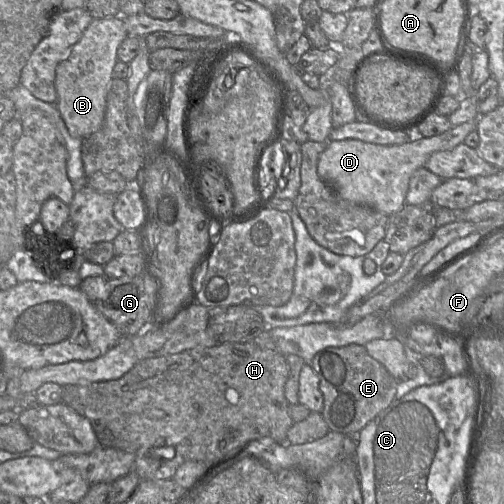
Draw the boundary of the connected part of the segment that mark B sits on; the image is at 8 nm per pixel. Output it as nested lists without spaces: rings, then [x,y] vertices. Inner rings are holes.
[[[105,17],[92,20],[81,39],[73,46],[70,55],[56,67],[56,106],[71,136],[84,139],[103,125],[109,83],[118,61],[117,50],[128,36],[123,17]]]

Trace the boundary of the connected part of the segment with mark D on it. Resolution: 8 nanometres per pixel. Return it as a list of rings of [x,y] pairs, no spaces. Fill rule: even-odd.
[[[471,120],[432,137],[414,135],[412,141],[400,145],[379,145],[358,139],[332,141],[319,157],[317,172],[344,200],[391,216],[406,204],[412,174],[424,167],[433,153],[455,148],[474,130],[477,130],[477,121]]]

